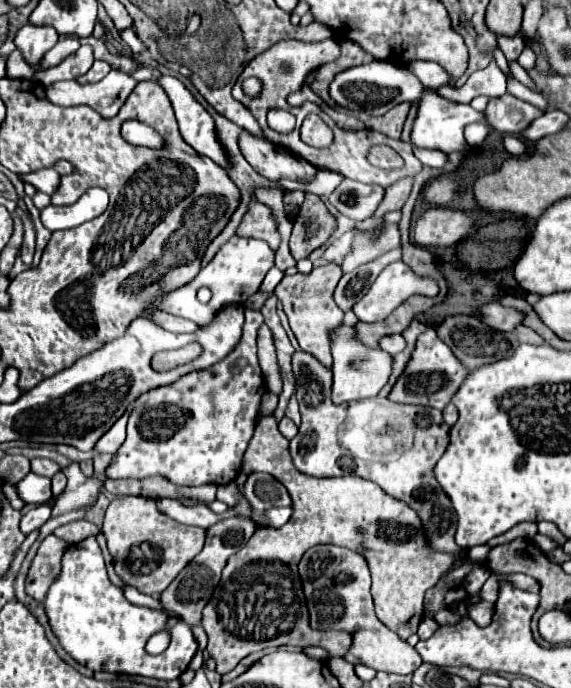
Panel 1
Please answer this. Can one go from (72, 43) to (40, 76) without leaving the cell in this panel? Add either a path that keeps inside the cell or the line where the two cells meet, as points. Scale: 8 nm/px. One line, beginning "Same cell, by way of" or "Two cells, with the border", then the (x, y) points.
Two cells, with the border (40, 69), (47, 69), (57, 65), (67, 56), (77, 52), (80, 45)

